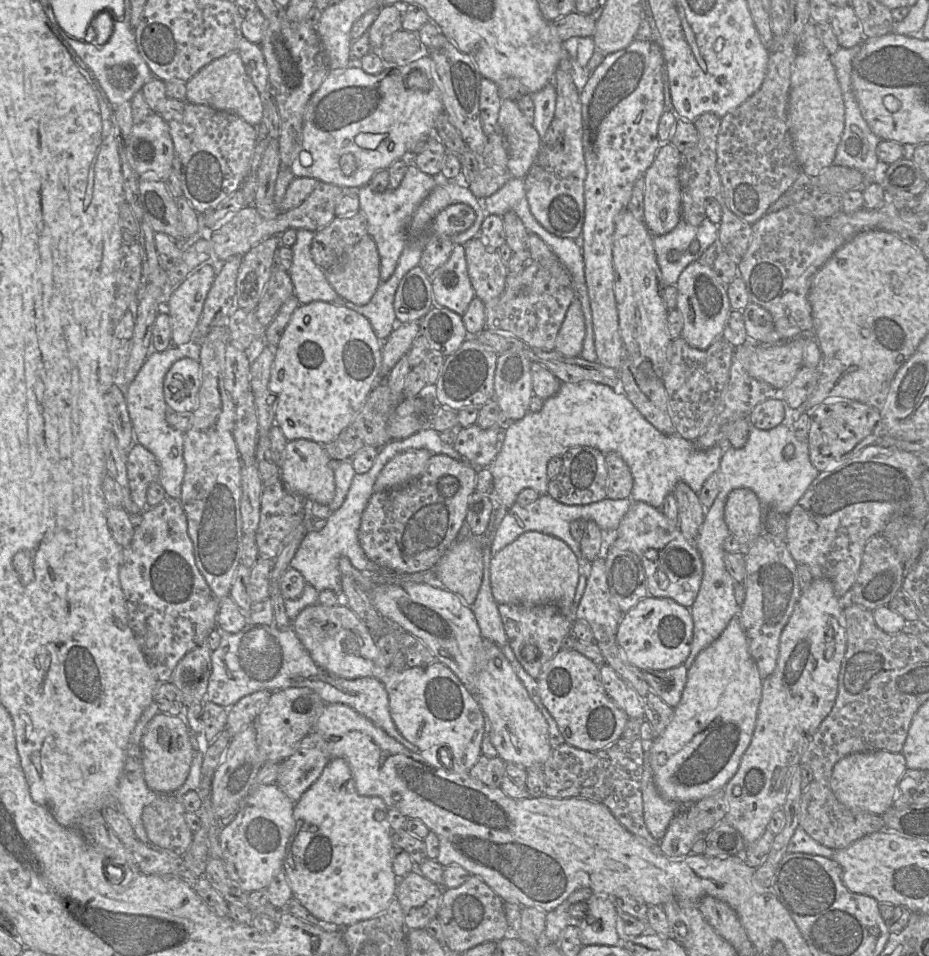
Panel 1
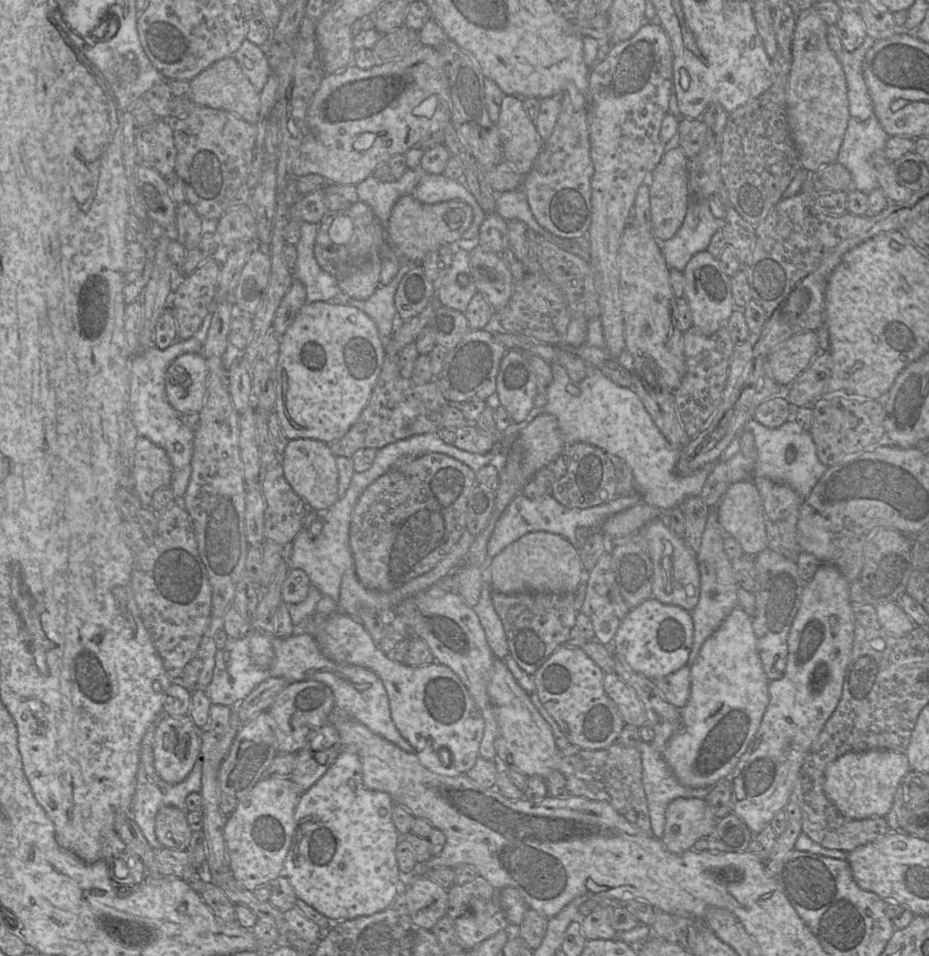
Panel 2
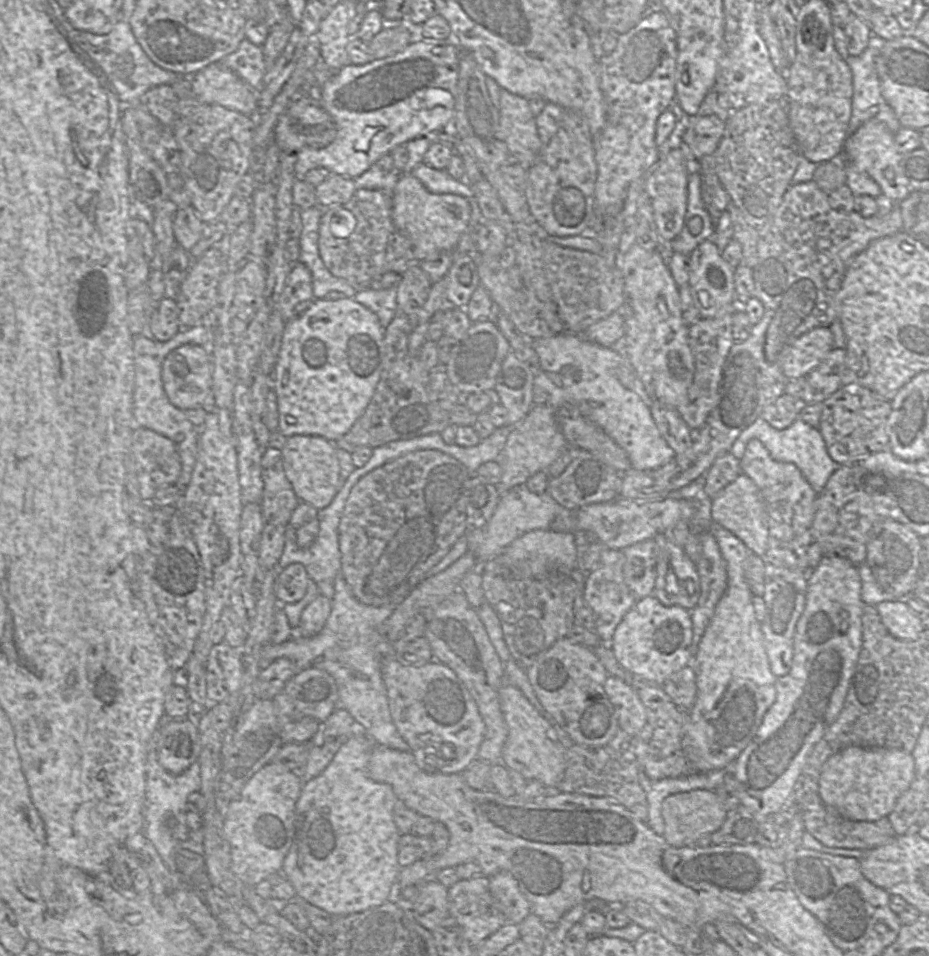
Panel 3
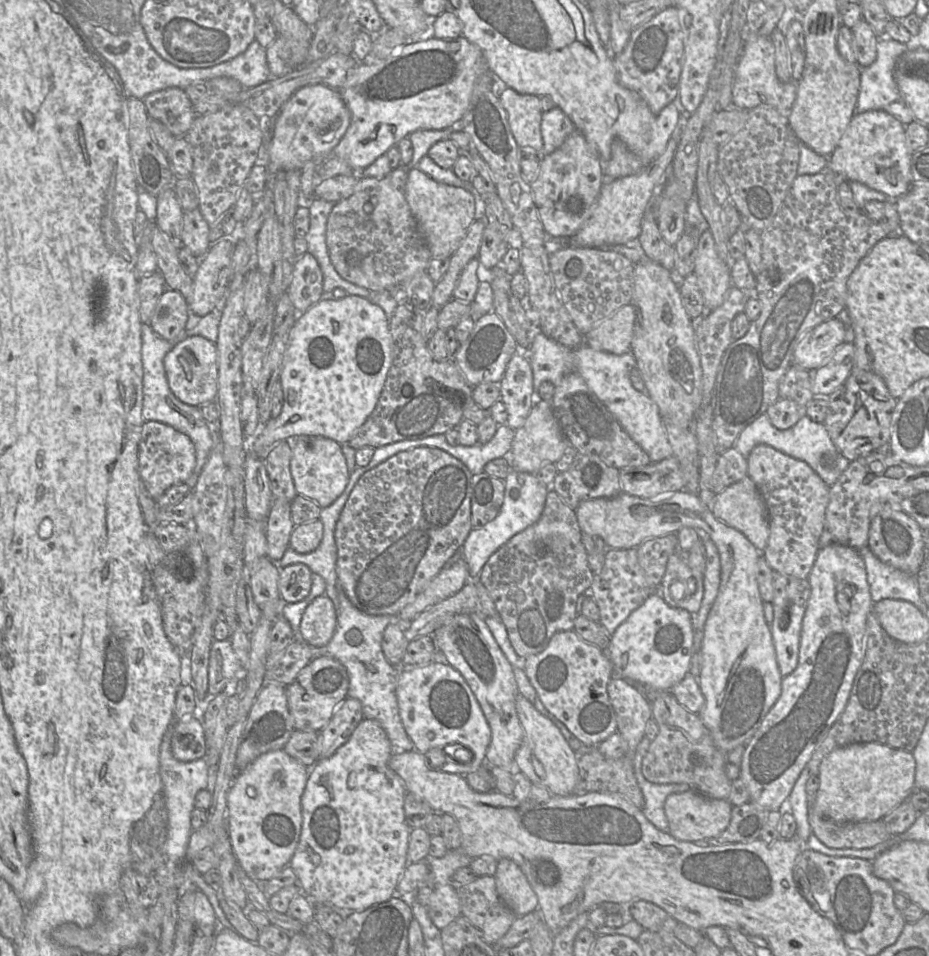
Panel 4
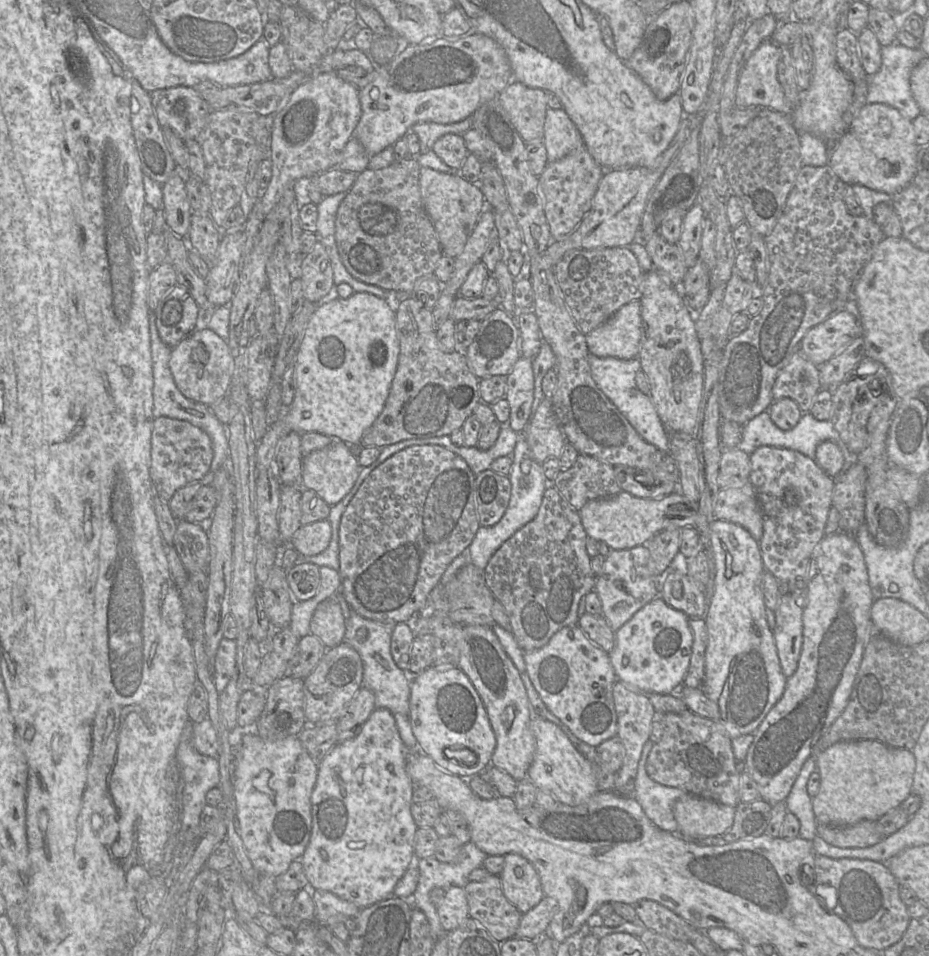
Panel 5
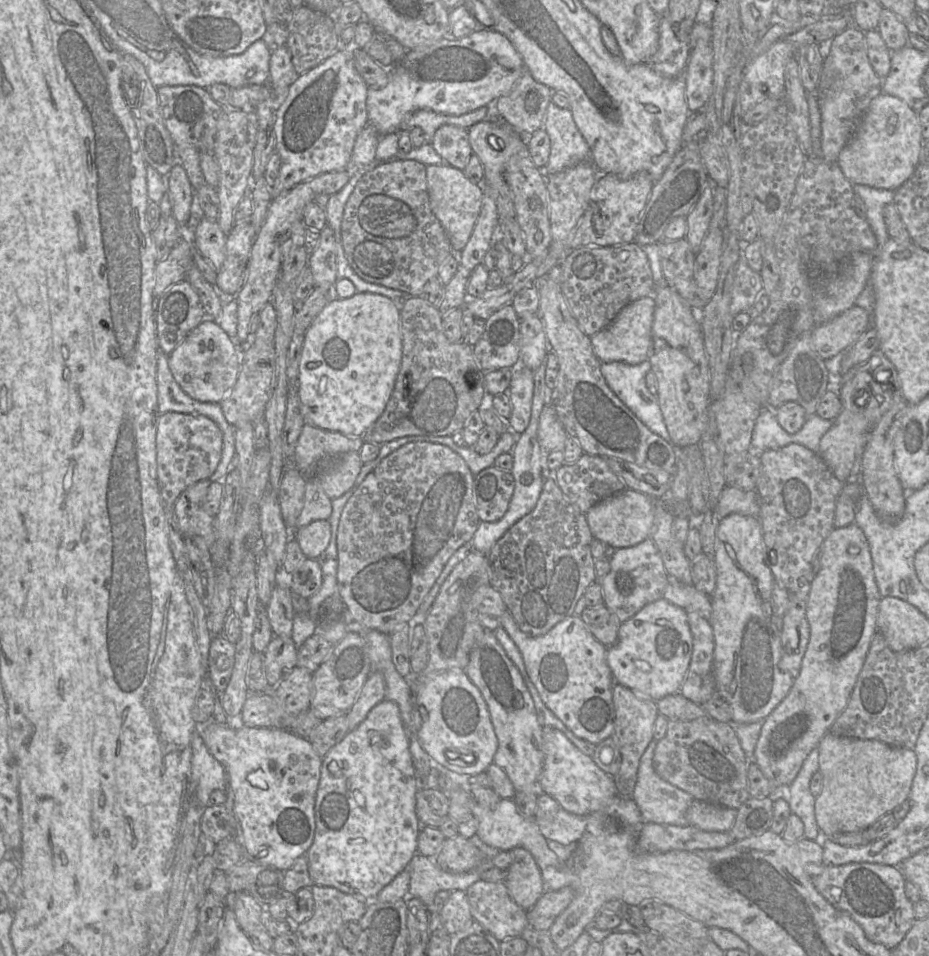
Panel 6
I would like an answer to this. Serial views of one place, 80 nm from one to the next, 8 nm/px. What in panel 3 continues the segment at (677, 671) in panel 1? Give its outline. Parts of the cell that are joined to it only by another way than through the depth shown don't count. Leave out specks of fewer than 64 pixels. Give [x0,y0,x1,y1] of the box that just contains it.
[661,665,697,712]

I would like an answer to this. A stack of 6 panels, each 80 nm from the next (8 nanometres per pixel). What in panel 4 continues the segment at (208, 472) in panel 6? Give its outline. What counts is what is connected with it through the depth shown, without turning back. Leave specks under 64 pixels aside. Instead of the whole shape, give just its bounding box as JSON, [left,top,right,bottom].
[138,421,196,499]

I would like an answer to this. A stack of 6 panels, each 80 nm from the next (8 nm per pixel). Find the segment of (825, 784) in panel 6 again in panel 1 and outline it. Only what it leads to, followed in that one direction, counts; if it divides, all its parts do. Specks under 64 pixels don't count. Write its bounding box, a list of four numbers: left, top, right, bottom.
[830,751,906,816]

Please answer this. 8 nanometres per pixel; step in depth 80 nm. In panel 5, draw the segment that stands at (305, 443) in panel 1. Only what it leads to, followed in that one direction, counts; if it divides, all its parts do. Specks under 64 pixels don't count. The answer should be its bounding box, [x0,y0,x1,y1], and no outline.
[302,438,361,506]

